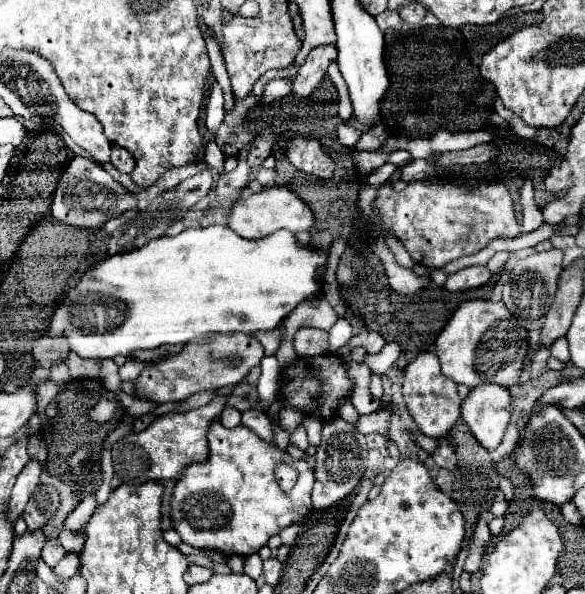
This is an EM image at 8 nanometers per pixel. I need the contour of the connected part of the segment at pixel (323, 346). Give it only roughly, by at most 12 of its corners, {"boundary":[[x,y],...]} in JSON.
{"boundary":[[301,328],[295,334],[299,356],[329,354],[325,330]]}

